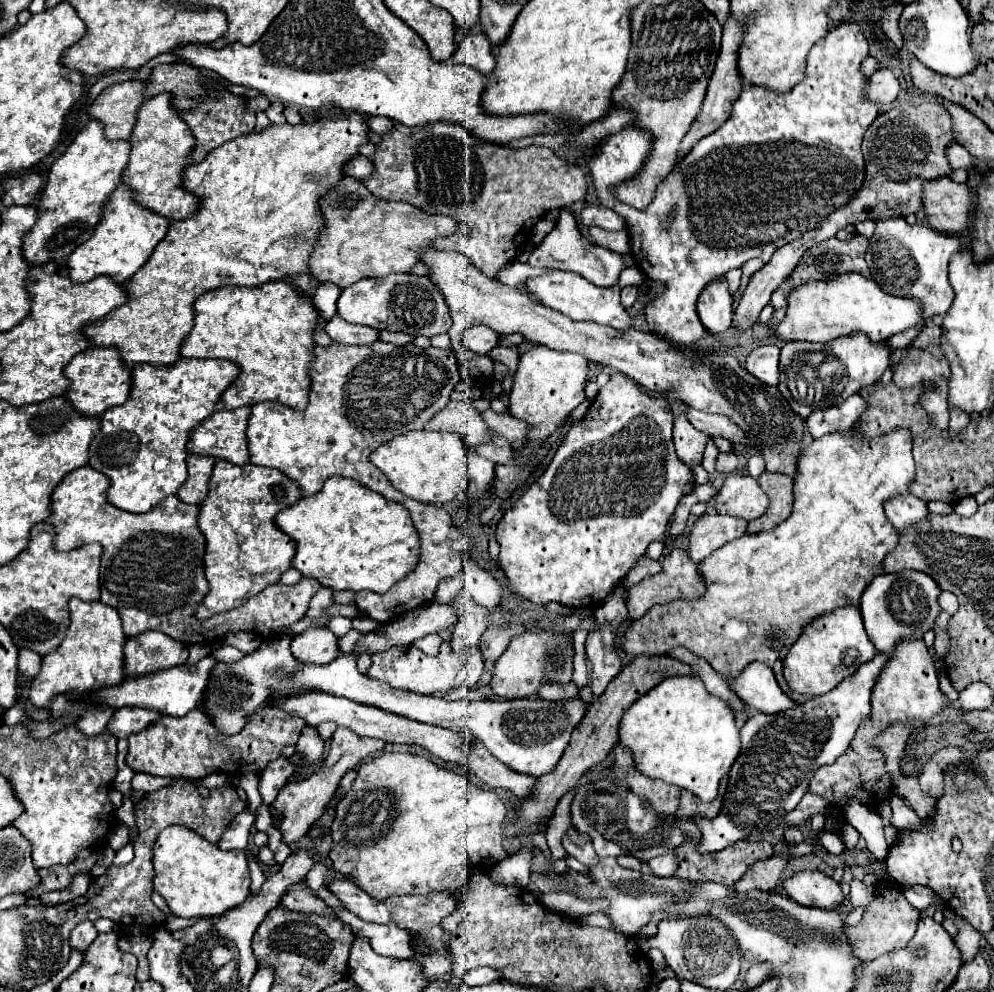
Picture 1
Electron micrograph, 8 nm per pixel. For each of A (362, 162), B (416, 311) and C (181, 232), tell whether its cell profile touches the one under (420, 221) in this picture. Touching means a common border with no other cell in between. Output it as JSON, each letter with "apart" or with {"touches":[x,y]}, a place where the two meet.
{"A":{"touches":[354,177]},"B":{"touches":[374,277]},"C":{"touches":[324,222]}}

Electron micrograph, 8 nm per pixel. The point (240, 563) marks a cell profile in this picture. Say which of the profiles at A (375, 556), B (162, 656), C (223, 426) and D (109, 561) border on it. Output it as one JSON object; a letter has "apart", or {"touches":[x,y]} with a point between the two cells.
{"A":{"touches":[285,532]},"B":"apart","C":{"touches":[232,462]},"D":{"touches":[203,567]}}

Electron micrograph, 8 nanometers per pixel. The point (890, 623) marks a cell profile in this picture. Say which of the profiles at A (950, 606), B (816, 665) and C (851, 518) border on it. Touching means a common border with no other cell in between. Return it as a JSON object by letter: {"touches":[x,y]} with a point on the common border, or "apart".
{"A":{"touches":[938,601]},"B":{"touches":[866,631]},"C":{"touches":[867,586]}}

